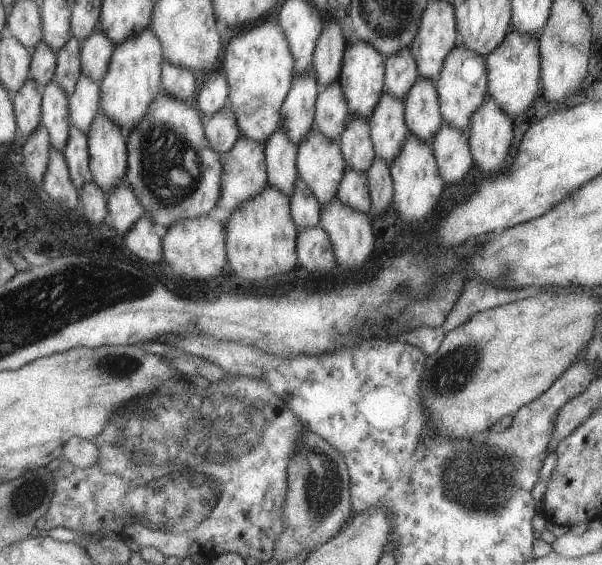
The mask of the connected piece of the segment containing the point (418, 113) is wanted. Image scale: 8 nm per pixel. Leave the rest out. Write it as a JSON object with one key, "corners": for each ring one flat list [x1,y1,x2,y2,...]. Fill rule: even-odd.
{"corners":[[418,77,406,91,403,100,405,125,421,141,430,142,443,118,434,81]]}

